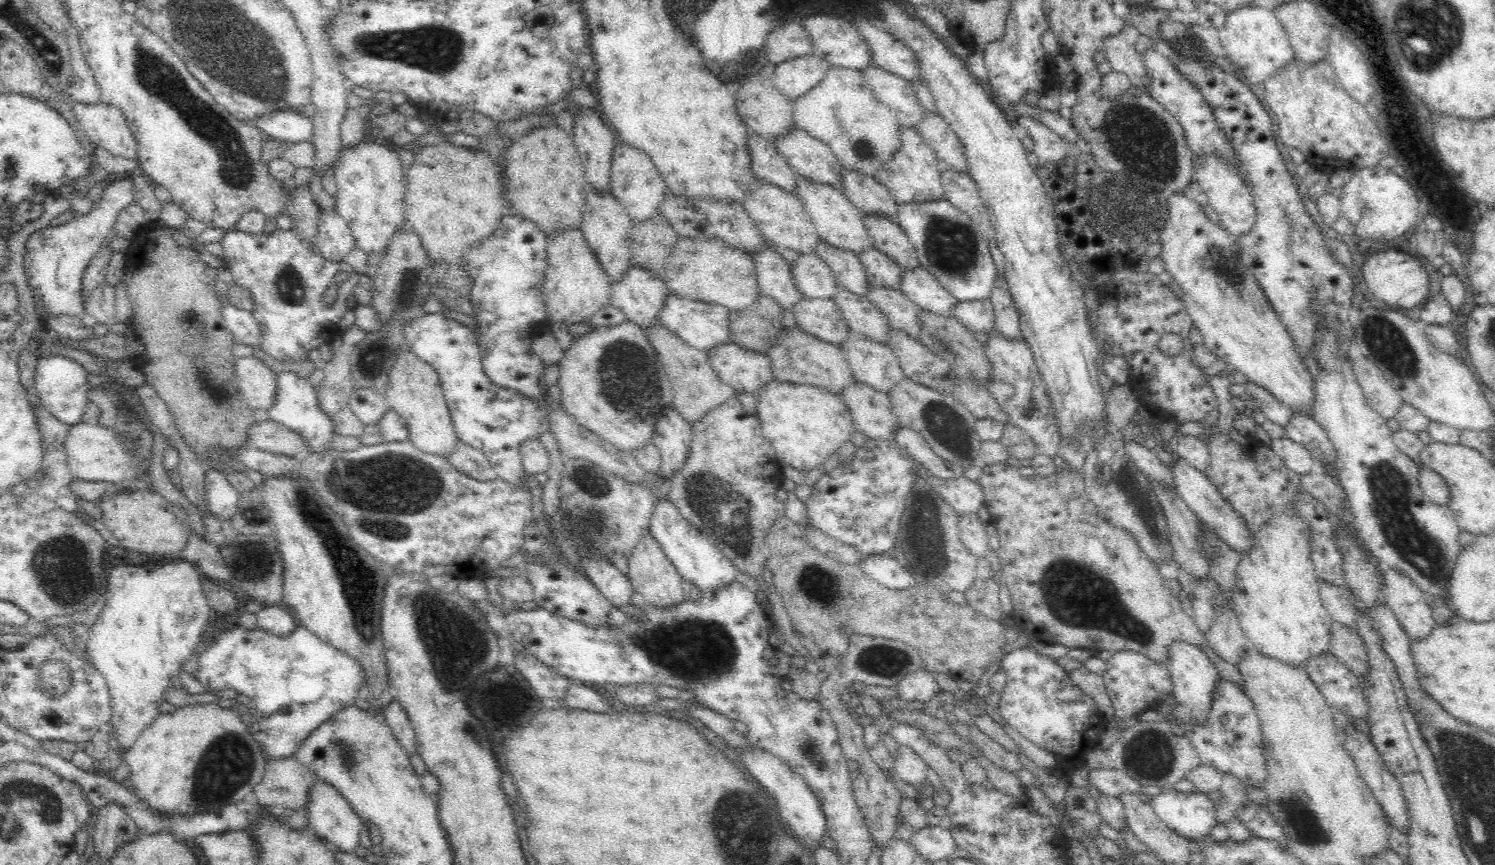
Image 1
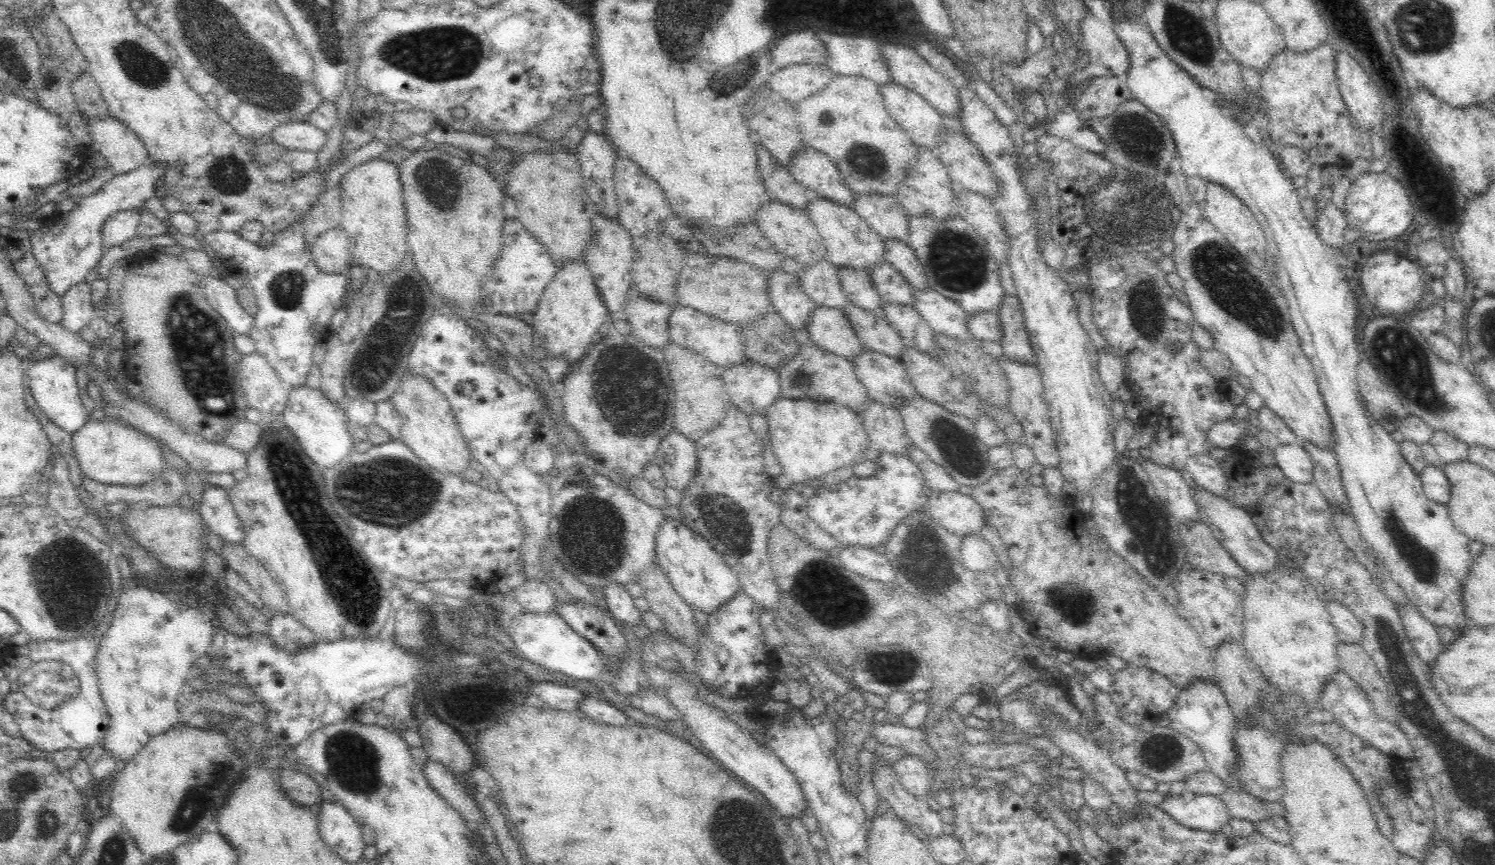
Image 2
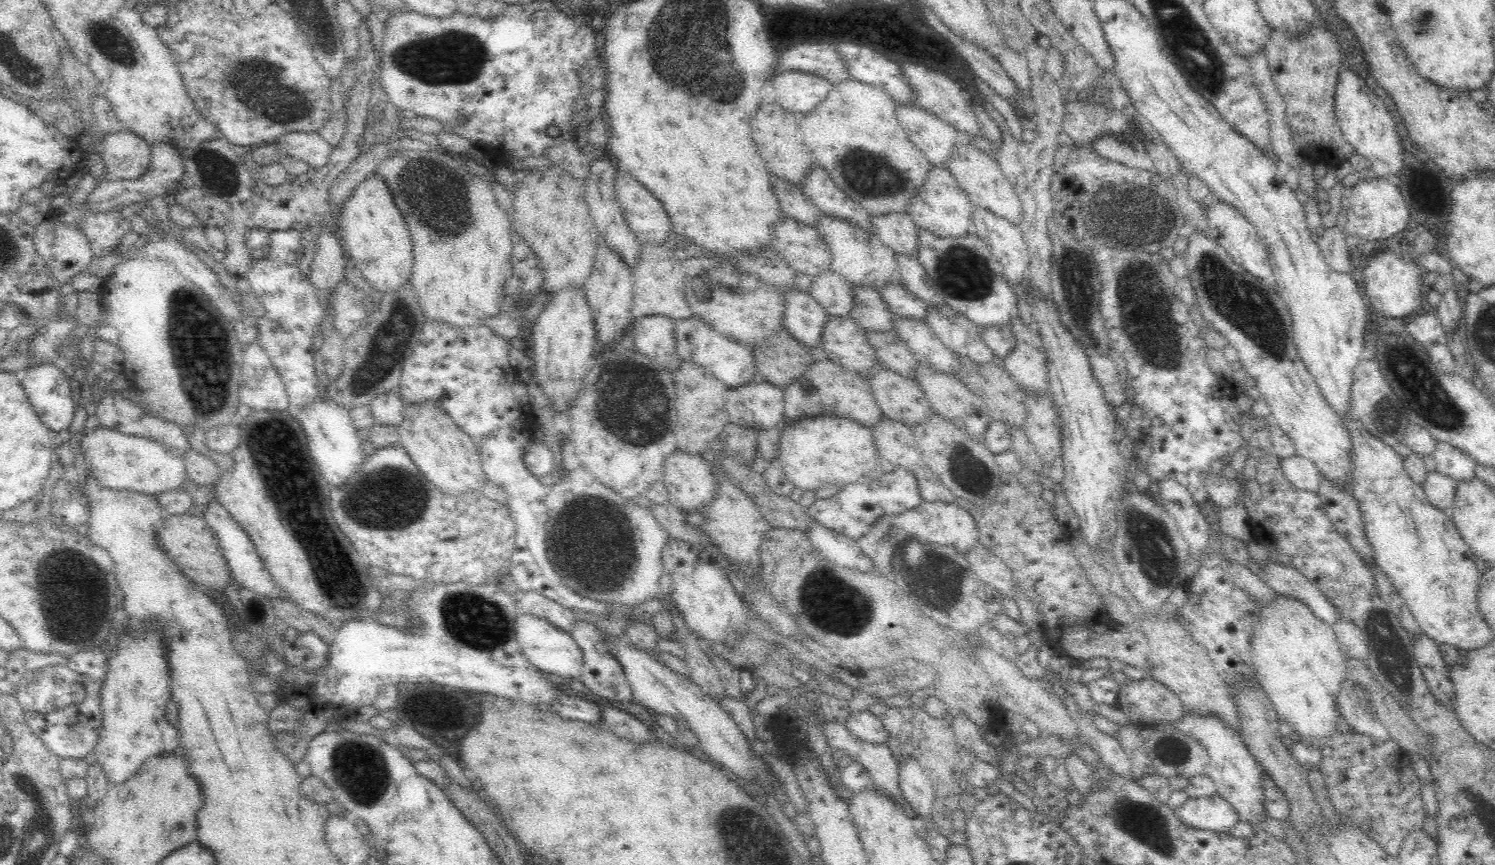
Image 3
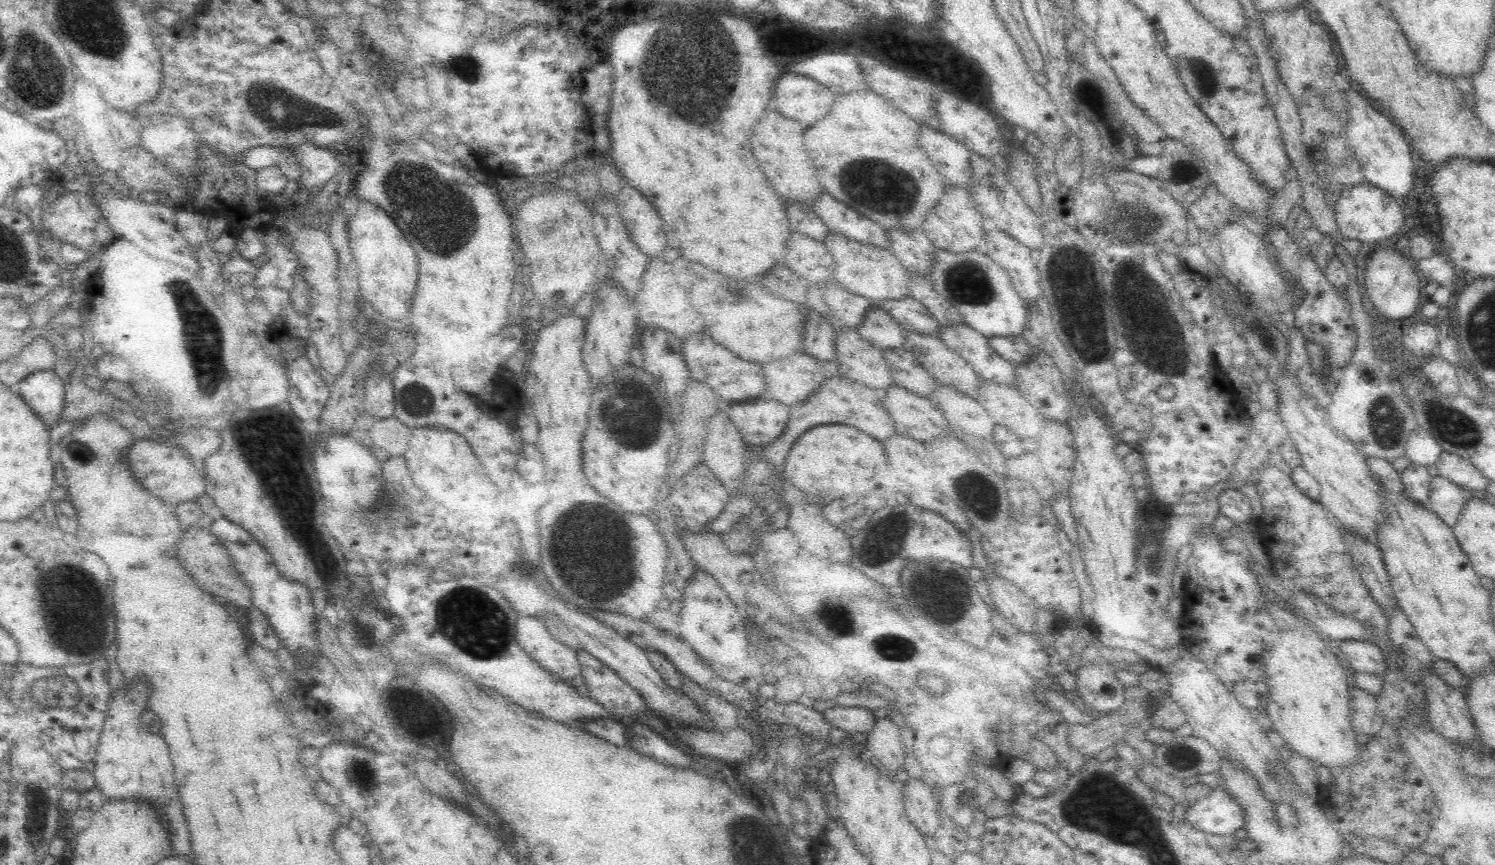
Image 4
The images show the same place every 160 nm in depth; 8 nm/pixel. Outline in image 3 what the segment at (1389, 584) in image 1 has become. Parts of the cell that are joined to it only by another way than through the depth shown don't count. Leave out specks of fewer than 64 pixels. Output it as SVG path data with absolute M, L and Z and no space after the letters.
M1421 632L1413 642L1413 651L1434 699L1454 711L1451 699L1454 696L1454 685L1450 680L1449 668L1442 659L1439 646Z

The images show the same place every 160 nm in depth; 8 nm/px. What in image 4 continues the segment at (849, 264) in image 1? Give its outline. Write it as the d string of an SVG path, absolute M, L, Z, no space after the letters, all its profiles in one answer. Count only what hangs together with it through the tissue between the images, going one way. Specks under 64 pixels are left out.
M878 304L870 309L857 328L859 335L881 351L904 347L908 333Z

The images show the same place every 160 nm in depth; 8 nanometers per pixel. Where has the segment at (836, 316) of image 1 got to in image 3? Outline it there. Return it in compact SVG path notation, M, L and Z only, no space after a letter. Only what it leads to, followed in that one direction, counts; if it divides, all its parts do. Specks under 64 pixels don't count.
M829 315L821 334L821 347L832 362L863 378L881 364L867 341L866 332L859 329L850 317Z

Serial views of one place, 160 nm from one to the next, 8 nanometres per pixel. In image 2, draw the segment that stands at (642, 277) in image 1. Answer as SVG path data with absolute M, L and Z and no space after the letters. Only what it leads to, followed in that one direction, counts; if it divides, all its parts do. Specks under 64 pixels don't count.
M632 292L623 306L621 316L630 322L631 334L638 341L663 350L670 343L668 325L671 312L670 305Z

